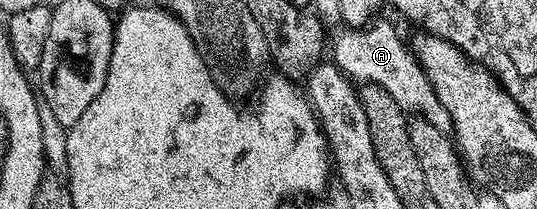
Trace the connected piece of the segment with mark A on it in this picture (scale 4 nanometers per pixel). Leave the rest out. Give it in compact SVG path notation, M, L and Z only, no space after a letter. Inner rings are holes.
M375 20L367 26L343 28L332 41L333 64L351 80L378 85L388 91L403 113L419 114L424 104L424 74L409 46L388 21Z

